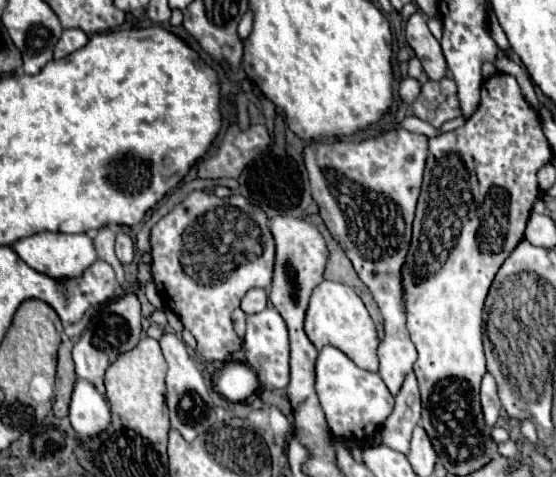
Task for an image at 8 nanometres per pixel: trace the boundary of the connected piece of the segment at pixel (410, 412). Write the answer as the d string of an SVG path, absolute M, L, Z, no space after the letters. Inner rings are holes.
M411 372L407 374L403 388L395 396L393 414L383 424L381 444L401 454L409 454L411 434L413 434L413 428L419 424L419 420L421 420L421 398L417 388L417 378Z

